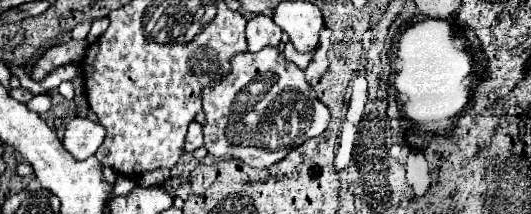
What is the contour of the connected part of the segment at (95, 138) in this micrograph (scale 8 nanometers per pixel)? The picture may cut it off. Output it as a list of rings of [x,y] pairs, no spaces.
[[[72,118],[66,126],[62,144],[76,160],[86,160],[92,154],[96,154],[98,146],[104,142],[104,136],[106,136],[106,130],[102,124],[92,120]]]

